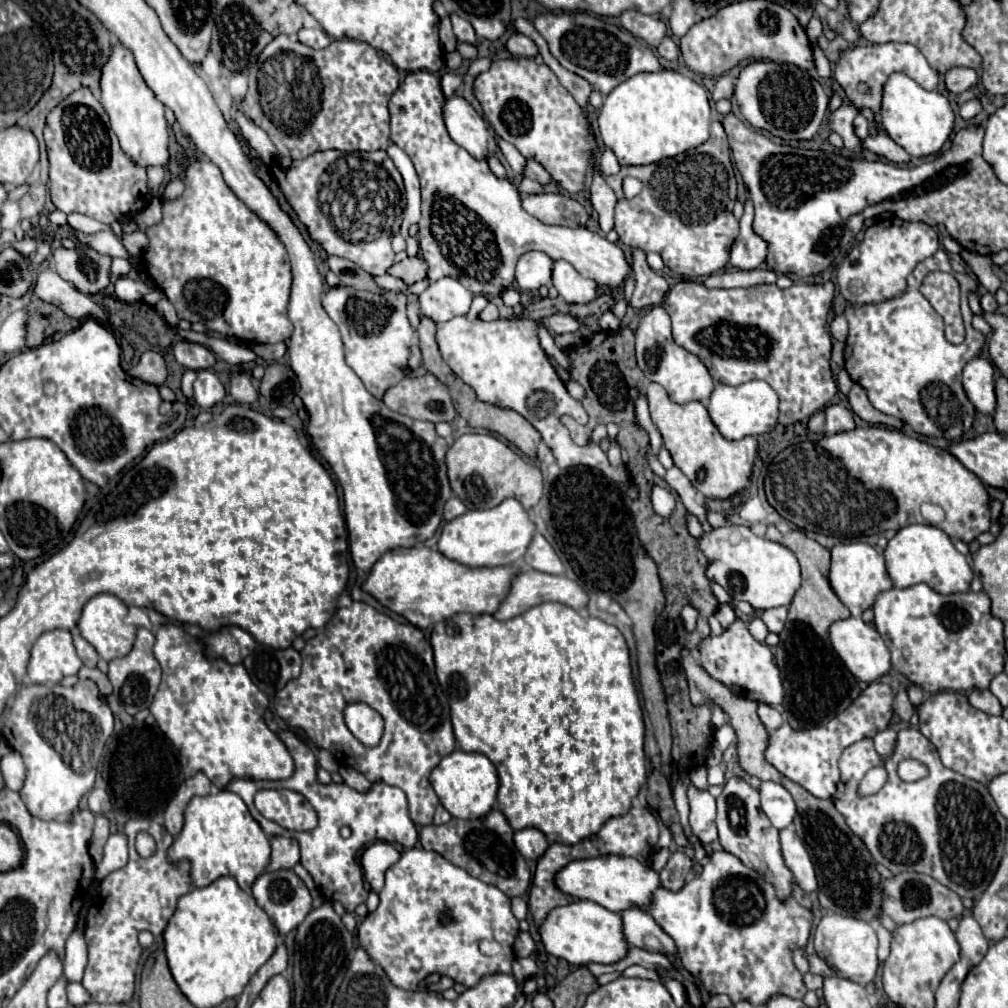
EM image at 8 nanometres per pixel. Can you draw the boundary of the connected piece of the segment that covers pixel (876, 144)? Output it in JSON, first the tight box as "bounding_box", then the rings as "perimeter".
{"bounding_box":[864,134,910,164],"perimeter":[[[886,134],[868,136],[868,138],[864,140],[864,146],[866,146],[870,152],[874,152],[874,154],[878,154],[878,156],[890,160],[890,162],[896,162],[896,164],[906,164],[906,162],[910,162],[910,154],[908,154],[904,148],[900,148],[900,146],[898,146],[892,138],[888,138]]]}

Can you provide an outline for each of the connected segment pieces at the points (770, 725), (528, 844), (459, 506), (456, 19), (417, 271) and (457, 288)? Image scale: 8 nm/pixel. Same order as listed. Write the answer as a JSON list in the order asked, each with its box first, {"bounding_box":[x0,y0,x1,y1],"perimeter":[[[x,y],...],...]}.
[{"bounding_box":[758,704,784,730],"perimeter":[[[760,704],[760,706],[758,706],[758,716],[760,716],[760,720],[764,722],[764,726],[766,726],[768,730],[776,730],[776,728],[780,728],[784,722],[782,714],[776,712],[776,710],[774,710],[772,706],[768,706],[768,704]]]},{"bounding_box":[514,828,548,860],"perimeter":[[[536,828],[518,830],[518,832],[514,834],[514,844],[516,844],[516,848],[520,850],[520,854],[526,856],[528,860],[540,858],[540,856],[546,852],[546,848],[548,848],[546,836],[544,836],[540,830],[536,830]]]},{"bounding_box":[444,496,466,520],"perimeter":[[[452,496],[452,498],[446,502],[446,506],[444,506],[444,520],[452,520],[452,518],[464,514],[464,512],[466,512],[466,506],[460,502],[460,498]]]},{"bounding_box":[450,14,476,44],"perimeter":[[[450,14],[450,20],[452,20],[452,28],[454,28],[454,34],[458,38],[458,42],[466,42],[466,44],[476,44],[476,34],[472,30],[472,24],[464,18],[460,18],[458,14]]]},{"bounding_box":[388,256,428,286],"perimeter":[[[416,256],[414,258],[406,258],[406,260],[402,260],[398,264],[392,264],[388,268],[388,274],[404,280],[404,284],[408,284],[408,286],[418,282],[418,280],[422,280],[422,278],[426,278],[426,272],[428,272],[428,268],[426,268],[424,260],[416,258]]]},{"bounding_box":[420,278,474,322],"perimeter":[[[440,278],[420,294],[420,312],[434,322],[468,314],[474,294],[454,278]]]}]

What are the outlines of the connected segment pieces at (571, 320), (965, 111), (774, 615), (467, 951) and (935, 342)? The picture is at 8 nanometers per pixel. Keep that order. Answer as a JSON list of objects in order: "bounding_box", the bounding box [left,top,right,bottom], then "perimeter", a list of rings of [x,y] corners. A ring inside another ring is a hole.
[{"bounding_box":[546,314,580,334],"perimeter":[[[554,314],[546,320],[546,328],[554,334],[566,334],[576,332],[580,328],[580,322],[572,314]]]},{"bounding_box":[960,98,982,120],"perimeter":[[[974,98],[974,100],[968,100],[964,106],[960,106],[960,116],[964,120],[972,120],[980,110],[982,110],[982,104],[978,98]]]},{"bounding_box":[760,608,786,632],"perimeter":[[[770,608],[770,610],[764,610],[760,614],[760,618],[766,622],[768,630],[770,632],[780,632],[784,628],[784,622],[786,622],[786,608]]]},{"bounding_box":[358,846,518,990],"perimeter":[[[420,846],[404,850],[400,860],[392,868],[388,868],[386,886],[380,892],[380,904],[364,918],[358,928],[358,944],[386,970],[392,984],[402,990],[416,990],[418,984],[432,972],[450,976],[466,988],[476,986],[488,974],[512,974],[512,946],[516,936],[518,920],[514,918],[510,910],[510,898],[504,892],[492,888],[490,884],[484,884],[478,878],[472,878],[466,870],[454,866],[440,854],[428,852]],[[482,940],[496,940],[498,944],[502,944],[500,954],[482,954]]]},{"bounding_box":[844,248,986,440],"perimeter":[[[942,248],[932,258],[926,258],[924,262],[916,264],[916,270],[912,270],[912,274],[908,276],[908,290],[904,292],[904,296],[876,304],[876,306],[848,306],[844,310],[844,316],[850,324],[850,332],[848,332],[848,340],[846,340],[846,348],[844,348],[844,360],[846,360],[844,368],[850,374],[850,378],[868,392],[868,400],[876,410],[902,420],[906,426],[910,426],[918,434],[942,436],[946,440],[960,440],[972,428],[972,422],[974,422],[974,406],[966,398],[966,392],[960,384],[960,374],[962,374],[962,368],[966,366],[966,362],[980,356],[982,346],[986,342],[984,336],[972,328],[974,314],[968,308],[968,292],[976,290],[978,284],[968,274],[956,274],[956,280],[960,282],[960,292],[962,292],[960,306],[962,306],[964,326],[966,326],[966,340],[962,344],[954,346],[944,338],[942,316],[938,312],[934,312],[930,302],[918,290],[922,284],[922,278],[932,270],[942,270],[942,272],[954,274],[950,268],[948,256]]]}]

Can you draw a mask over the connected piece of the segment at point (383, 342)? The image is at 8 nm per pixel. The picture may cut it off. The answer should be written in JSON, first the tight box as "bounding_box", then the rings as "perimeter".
{"bounding_box":[322,286,414,398],"perimeter":[[[336,286],[324,294],[322,306],[342,332],[346,364],[360,376],[372,396],[382,398],[388,388],[396,386],[396,382],[406,376],[404,372],[408,370],[414,330],[406,318],[406,294],[392,290],[372,294],[370,290]]]}

